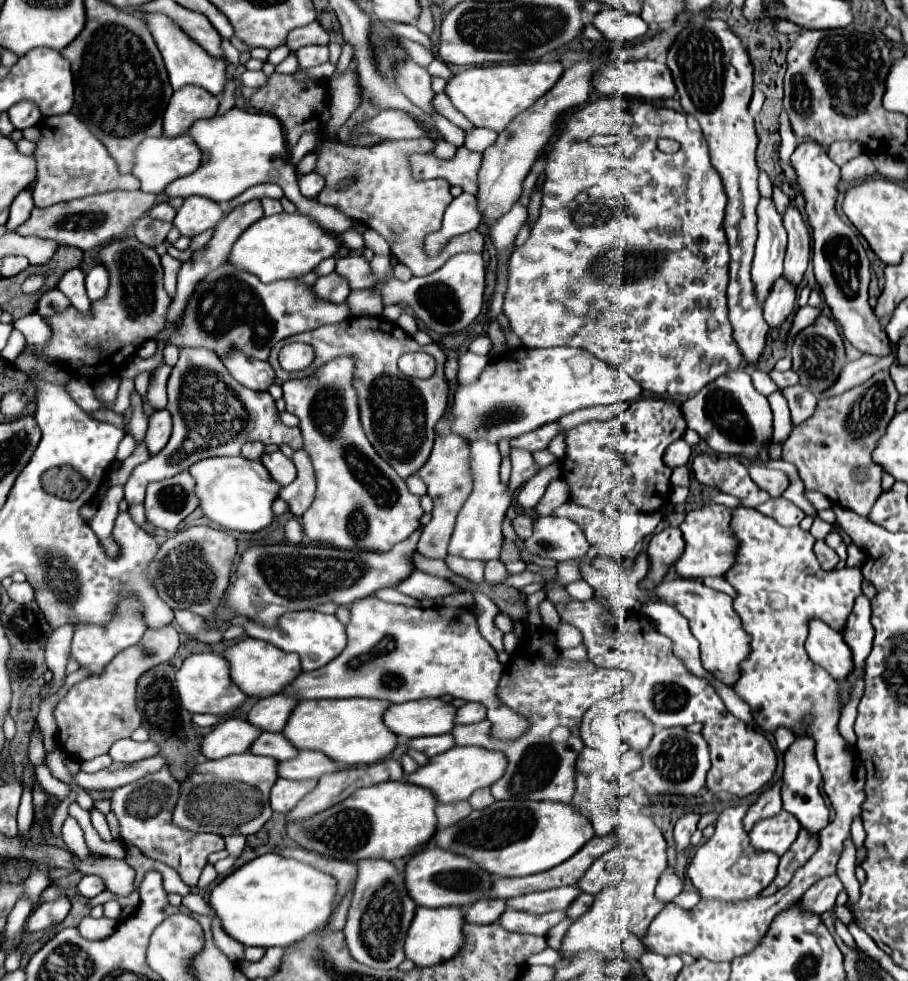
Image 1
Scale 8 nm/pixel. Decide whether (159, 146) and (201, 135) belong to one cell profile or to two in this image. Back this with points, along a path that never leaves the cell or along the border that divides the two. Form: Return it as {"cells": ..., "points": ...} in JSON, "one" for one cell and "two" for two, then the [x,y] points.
{"cells":"two","points":[[187,134],[192,138],[192,141],[196,143],[198,149],[200,149],[200,151],[203,153]]}

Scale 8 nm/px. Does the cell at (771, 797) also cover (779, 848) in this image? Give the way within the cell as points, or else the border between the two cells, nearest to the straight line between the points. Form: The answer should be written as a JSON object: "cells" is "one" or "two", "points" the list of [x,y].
{"cells":"two","points":[[748,834],[758,821],[774,817],[774,815],[778,815],[783,810]]}

